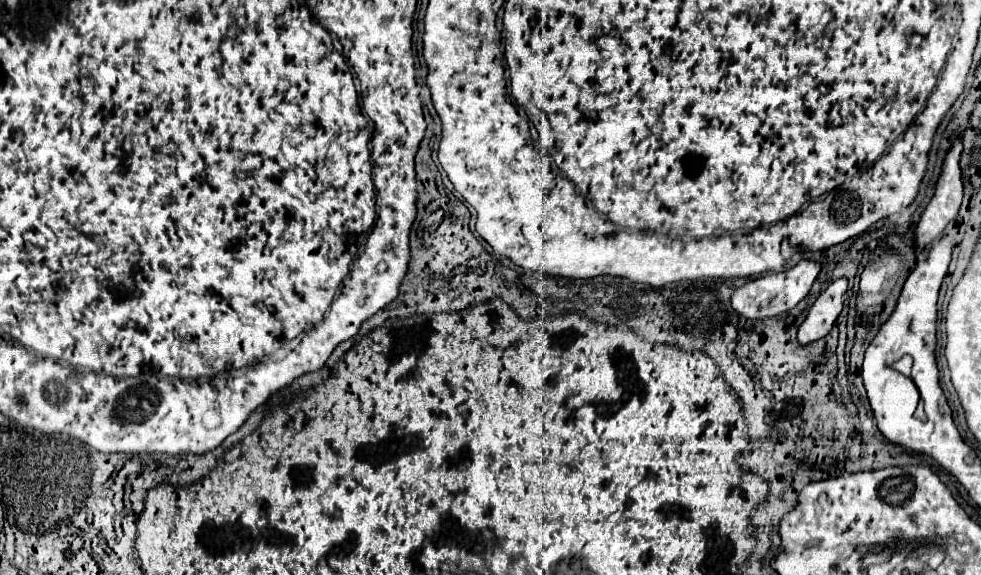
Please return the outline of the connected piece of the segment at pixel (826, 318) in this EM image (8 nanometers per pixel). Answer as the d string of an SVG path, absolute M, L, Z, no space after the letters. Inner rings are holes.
M836 279L826 291L810 307L804 323L798 327L798 341L800 345L808 345L816 339L822 339L830 327L834 325L836 317L842 311L842 295L848 287L848 279Z

